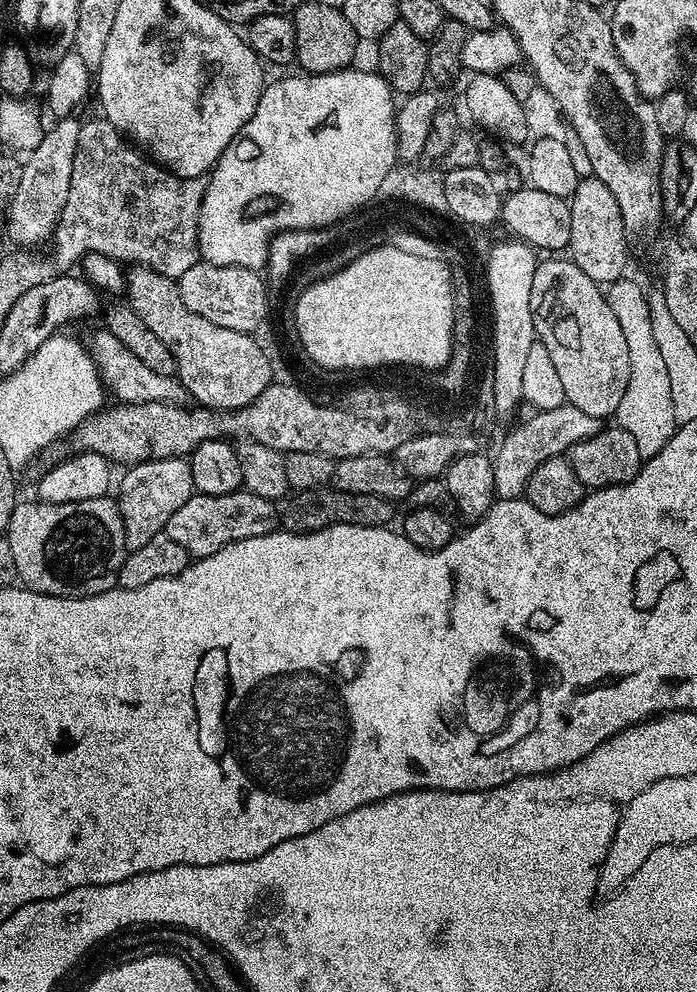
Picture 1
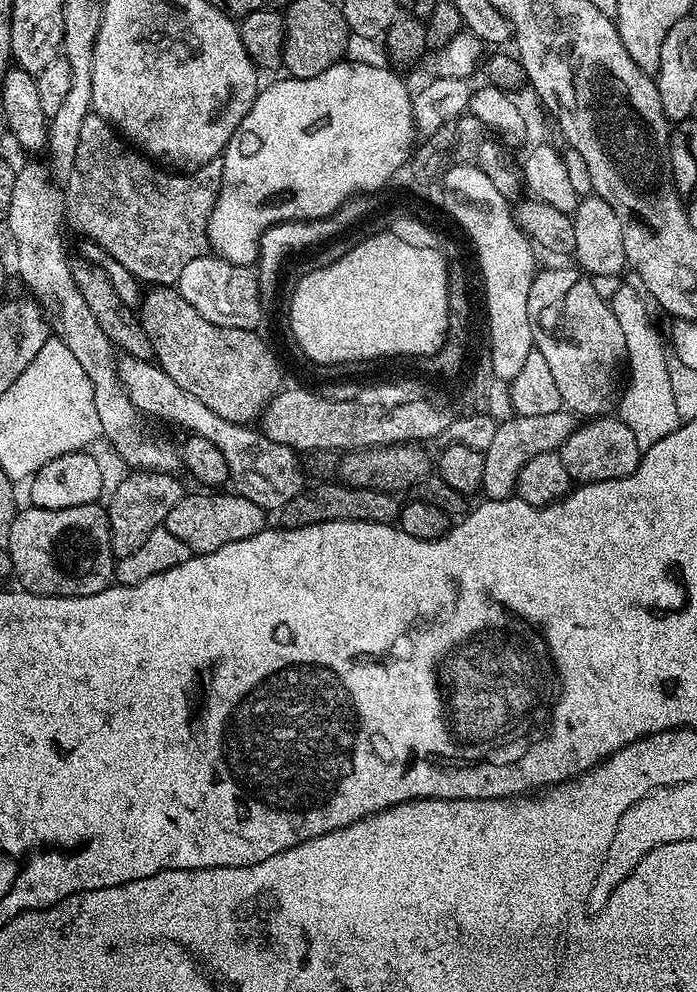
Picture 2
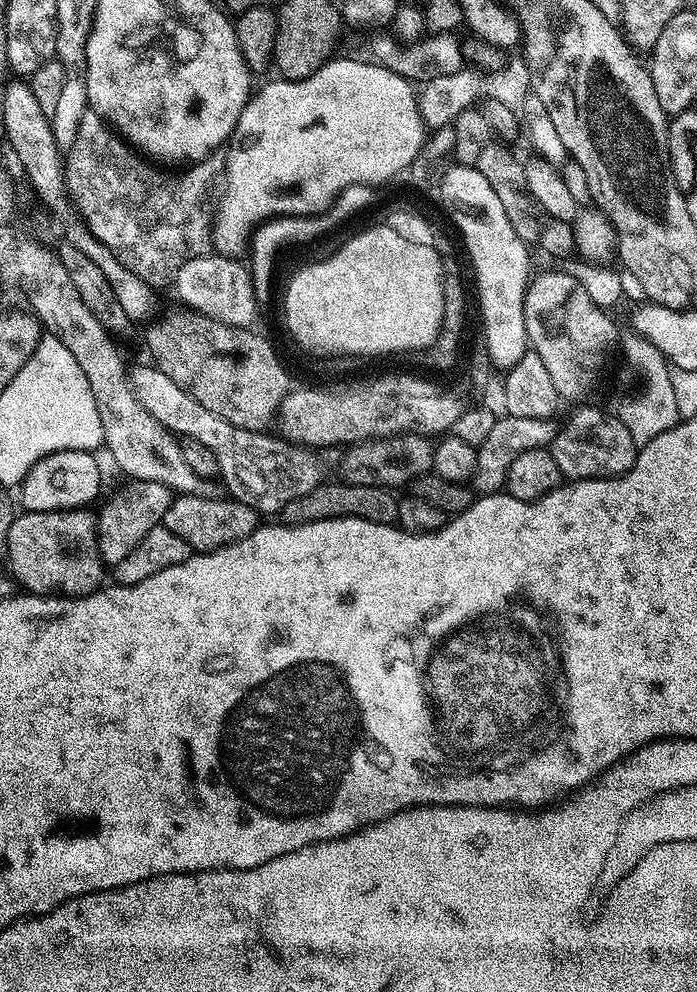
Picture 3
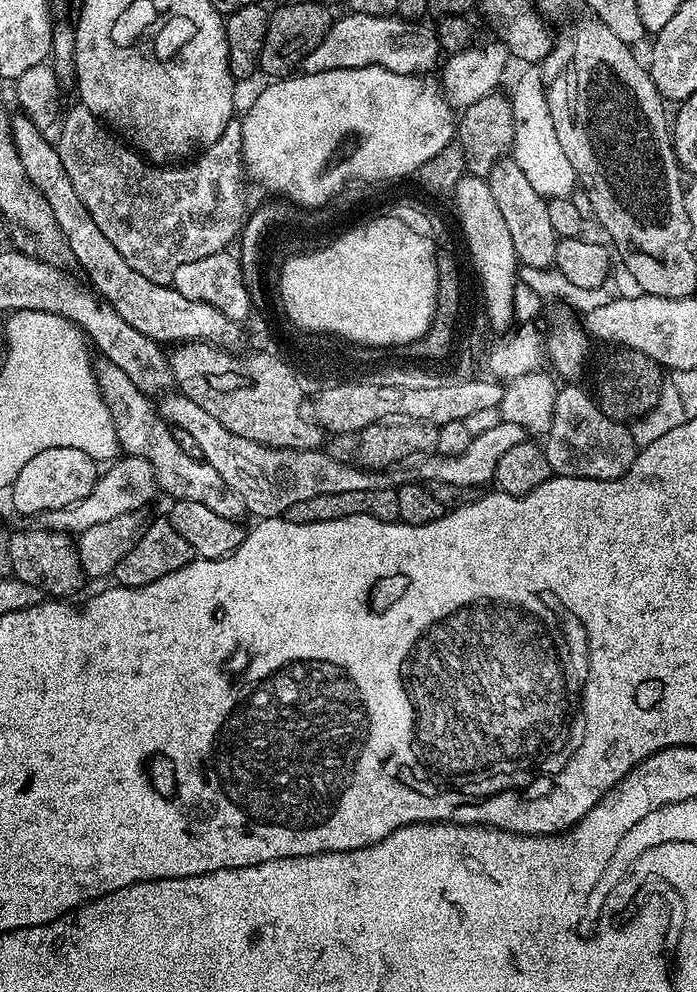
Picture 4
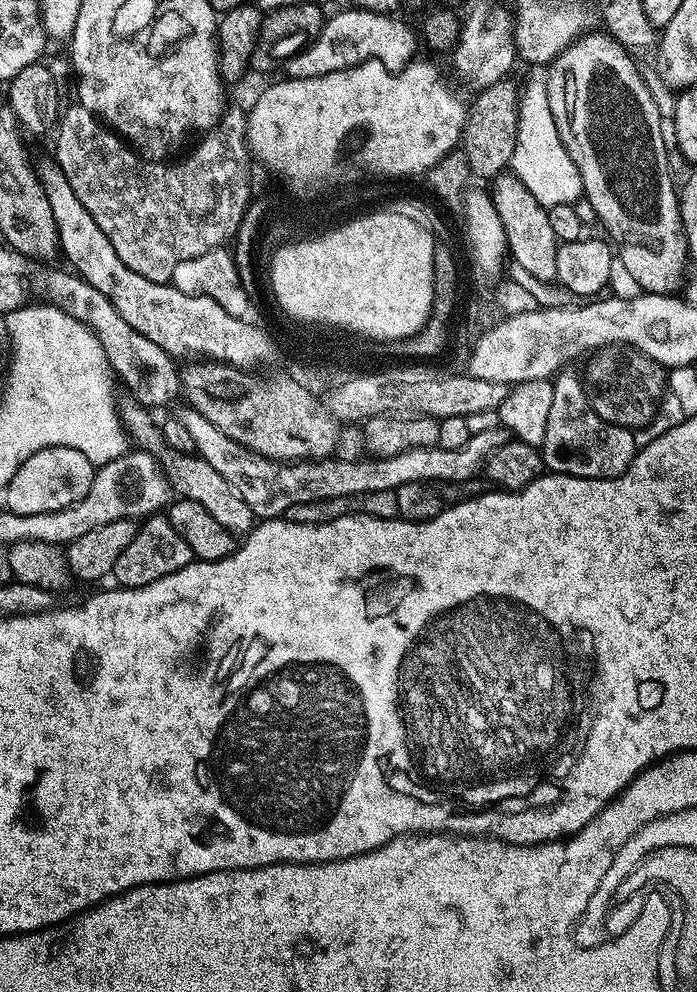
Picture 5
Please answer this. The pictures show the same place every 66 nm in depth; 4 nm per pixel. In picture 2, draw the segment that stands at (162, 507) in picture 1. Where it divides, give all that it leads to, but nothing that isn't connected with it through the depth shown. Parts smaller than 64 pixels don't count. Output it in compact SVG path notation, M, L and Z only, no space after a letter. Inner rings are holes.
M132 470L127 473L129 476L117 486L112 492L112 501L106 504L108 514L108 525L112 535L112 555L119 558L138 550L142 542L146 542L149 534L154 534L154 530L163 525L166 514L178 506L178 502L186 495L186 488L176 481L177 477L170 472L142 472Z

